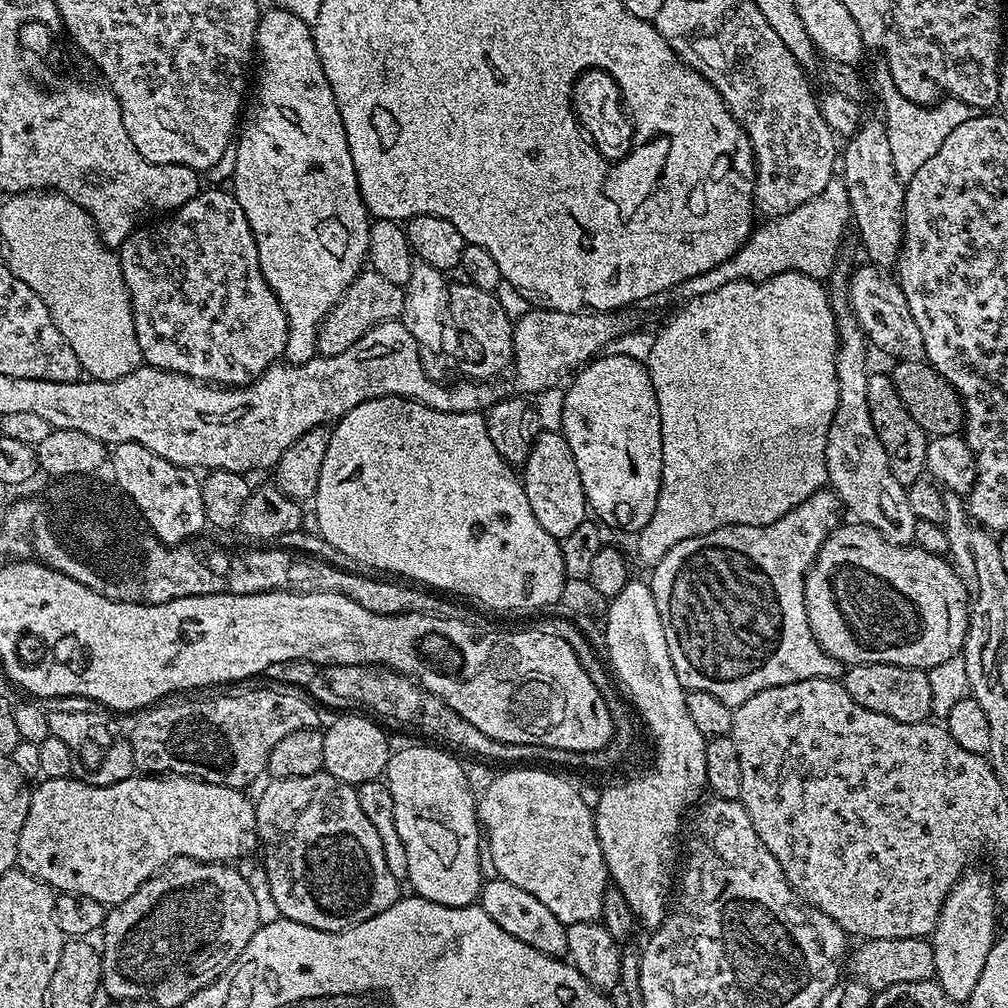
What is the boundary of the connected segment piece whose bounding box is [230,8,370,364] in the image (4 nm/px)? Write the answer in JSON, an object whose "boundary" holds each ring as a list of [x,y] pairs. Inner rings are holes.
{"boundary":[[[268,8],[263,13],[256,27],[256,46],[258,60],[264,63],[264,73],[256,84],[256,93],[251,93],[238,128],[238,139],[235,141],[236,165],[230,184],[238,206],[242,206],[242,214],[246,214],[246,222],[250,222],[250,230],[254,234],[254,242],[258,246],[258,262],[270,290],[278,298],[288,323],[288,341],[283,359],[289,364],[301,364],[317,355],[316,343],[320,324],[326,314],[342,298],[345,290],[355,282],[368,259],[368,239],[370,217],[368,208],[364,205],[362,194],[358,190],[358,174],[354,170],[354,158],[350,158],[350,146],[346,142],[346,130],[342,126],[342,114],[338,114],[338,106],[334,102],[334,90],[330,90],[330,82],[326,82],[326,74],[322,70],[322,62],[318,58],[318,50],[314,46],[311,27],[302,18],[290,14],[290,10]]]}

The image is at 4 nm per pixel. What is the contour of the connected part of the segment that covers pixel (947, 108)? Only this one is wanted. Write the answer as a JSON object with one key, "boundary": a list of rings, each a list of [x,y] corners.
{"boundary":[[[877,62],[873,66],[870,80],[872,84],[876,83],[876,92],[884,103],[883,115],[886,117],[896,173],[901,182],[907,182],[929,158],[934,158],[934,154],[938,154],[938,146],[946,142],[946,137],[974,115],[974,109],[961,100],[945,98],[931,106],[910,102],[910,98],[906,98],[894,86],[894,78],[890,78],[890,66],[886,63]]]}

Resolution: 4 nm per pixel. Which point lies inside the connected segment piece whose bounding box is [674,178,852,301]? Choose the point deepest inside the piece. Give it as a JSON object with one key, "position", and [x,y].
{"position":[807,240]}

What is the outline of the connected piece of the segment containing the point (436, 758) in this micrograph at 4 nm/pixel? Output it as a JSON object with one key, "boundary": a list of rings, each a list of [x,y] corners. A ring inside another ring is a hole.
{"boundary":[[[424,744],[400,748],[397,752],[395,749],[389,755],[386,773],[390,798],[394,798],[398,838],[406,846],[407,878],[414,882],[416,895],[423,900],[466,908],[479,901],[482,883],[478,796],[475,791],[472,793],[473,785],[464,772],[464,764],[456,761],[451,751]]]}

